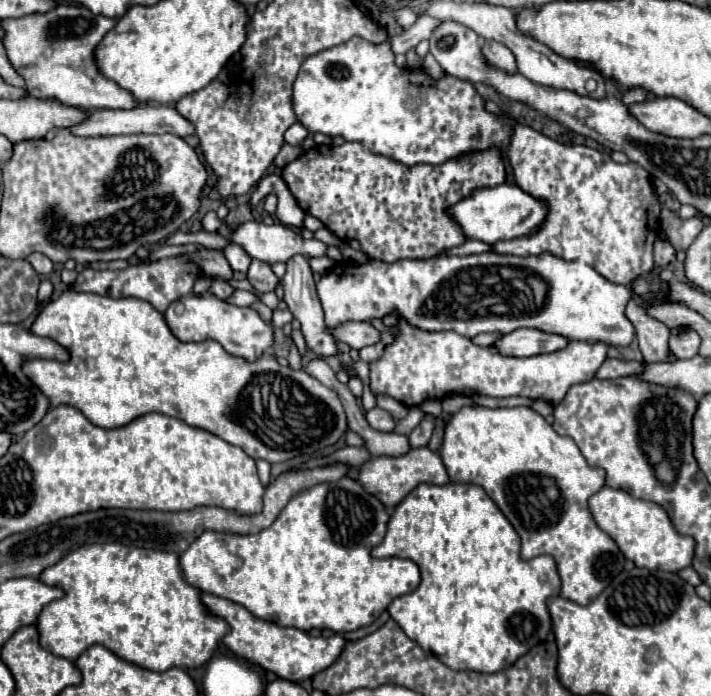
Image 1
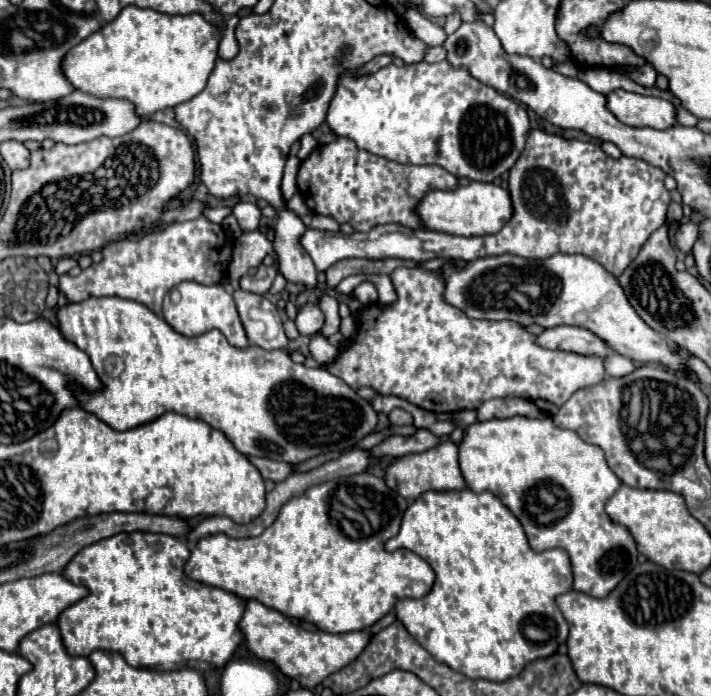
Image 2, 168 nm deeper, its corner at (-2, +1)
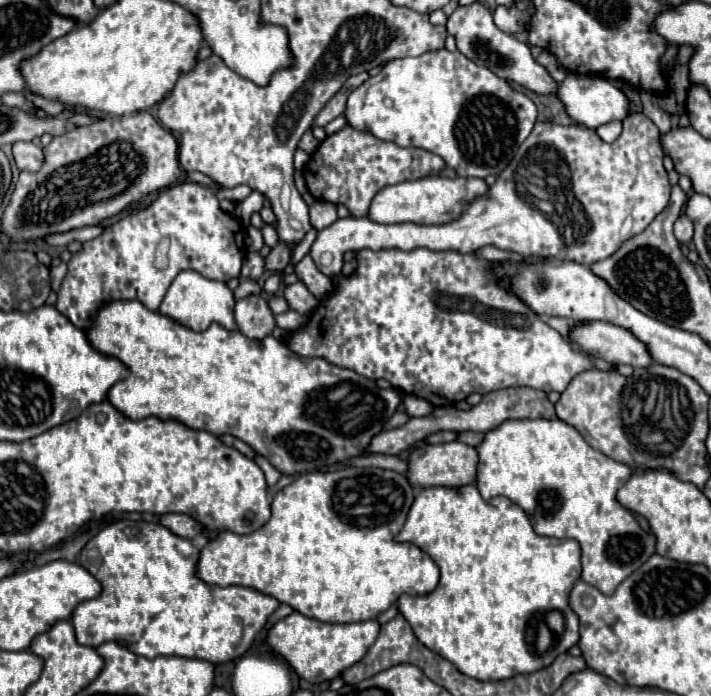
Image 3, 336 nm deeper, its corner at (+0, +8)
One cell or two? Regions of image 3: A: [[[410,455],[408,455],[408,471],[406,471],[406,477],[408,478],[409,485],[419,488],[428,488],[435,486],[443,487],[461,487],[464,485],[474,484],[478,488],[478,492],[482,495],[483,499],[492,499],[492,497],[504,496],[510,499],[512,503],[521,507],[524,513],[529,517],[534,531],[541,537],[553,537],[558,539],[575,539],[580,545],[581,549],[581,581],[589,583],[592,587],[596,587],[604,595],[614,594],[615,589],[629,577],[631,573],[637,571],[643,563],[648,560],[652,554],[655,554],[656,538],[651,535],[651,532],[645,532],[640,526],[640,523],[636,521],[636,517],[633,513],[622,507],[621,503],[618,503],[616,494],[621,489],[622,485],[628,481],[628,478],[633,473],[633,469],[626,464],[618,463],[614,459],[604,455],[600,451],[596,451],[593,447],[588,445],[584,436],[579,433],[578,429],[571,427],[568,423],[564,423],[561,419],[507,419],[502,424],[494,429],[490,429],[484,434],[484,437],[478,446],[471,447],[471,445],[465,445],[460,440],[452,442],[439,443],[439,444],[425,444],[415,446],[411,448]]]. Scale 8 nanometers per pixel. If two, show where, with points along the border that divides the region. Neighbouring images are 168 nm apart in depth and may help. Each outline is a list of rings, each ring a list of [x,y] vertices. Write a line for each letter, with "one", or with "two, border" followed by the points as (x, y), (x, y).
A: two, border (475, 447), (477, 462), (473, 483)

